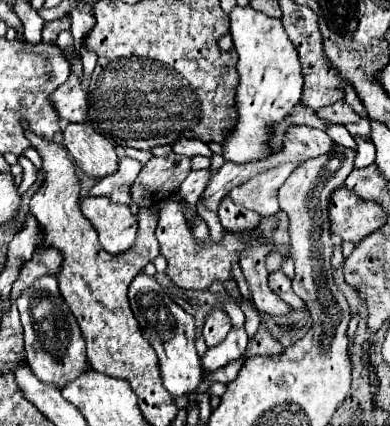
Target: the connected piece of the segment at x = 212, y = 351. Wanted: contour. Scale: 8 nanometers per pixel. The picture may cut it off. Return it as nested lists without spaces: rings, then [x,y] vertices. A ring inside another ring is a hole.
[[[231,327],[229,335],[225,337],[223,343],[207,349],[207,353],[201,359],[203,361],[203,369],[213,373],[213,371],[225,367],[227,363],[233,363],[235,359],[239,359],[245,353],[247,343],[249,343],[249,337],[247,337],[245,327],[239,327],[239,329]]]

